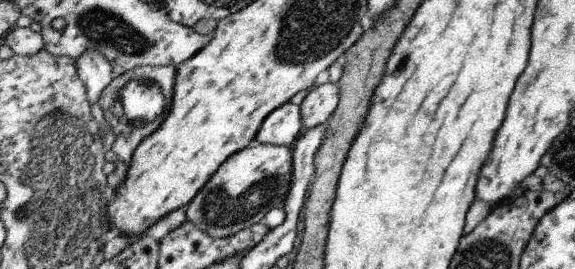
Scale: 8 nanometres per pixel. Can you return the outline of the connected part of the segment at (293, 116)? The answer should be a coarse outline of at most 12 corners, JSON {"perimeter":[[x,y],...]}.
{"perimeter":[[289,101],[263,120],[261,144],[291,147],[303,133]]}

